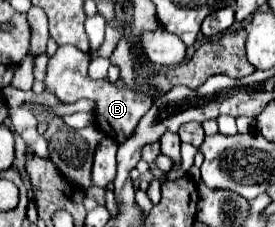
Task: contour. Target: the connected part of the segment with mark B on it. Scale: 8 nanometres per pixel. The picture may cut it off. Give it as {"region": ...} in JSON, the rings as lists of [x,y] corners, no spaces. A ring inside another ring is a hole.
{"region":[[[61,45],[57,49],[57,53],[49,59],[45,87],[51,89],[59,97],[61,103],[73,103],[77,99],[95,101],[95,123],[97,123],[99,131],[111,135],[115,139],[115,143],[121,145],[129,137],[129,133],[133,133],[139,117],[143,117],[151,109],[153,99],[145,93],[131,91],[127,87],[111,83],[107,77],[91,79],[89,77],[89,63],[91,63],[89,53],[85,53],[73,45]]]}

